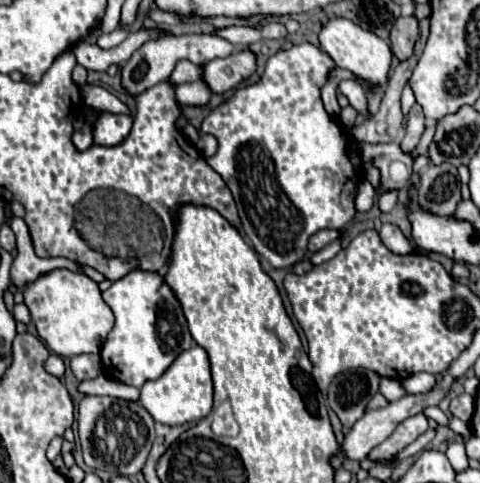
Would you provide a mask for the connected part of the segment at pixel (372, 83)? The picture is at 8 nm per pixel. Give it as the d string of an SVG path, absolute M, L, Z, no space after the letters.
M345 18L329 20L327 26L319 32L319 40L321 40L321 48L331 56L331 60L339 68L347 68L351 74L355 74L355 78L365 82L367 90L381 88L387 82L393 52L385 40L377 38L375 34L363 30L361 26L353 24L351 20L345 20Z

